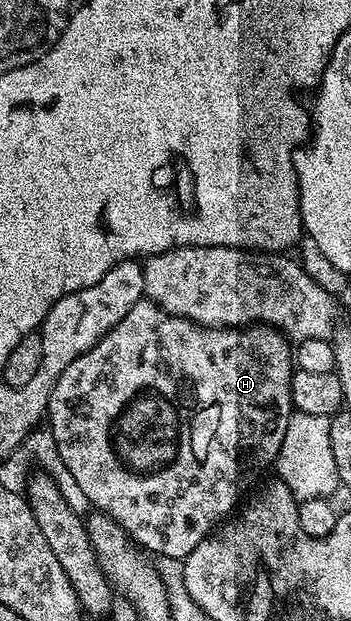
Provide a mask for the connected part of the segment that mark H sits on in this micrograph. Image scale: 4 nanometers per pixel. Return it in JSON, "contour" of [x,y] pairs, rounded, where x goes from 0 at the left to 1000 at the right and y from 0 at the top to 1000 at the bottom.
{"contour":[[[410,481],[387,488],[379,501],[368,501],[368,507],[356,507],[356,514],[345,514],[345,520],[313,530],[262,562],[208,578],[208,585],[197,585],[185,597],[174,597],[174,610],[162,610],[134,651],[128,678],[162,713],[162,726],[197,765],[219,771],[219,784],[242,791],[251,808],[262,815],[271,813],[268,818],[279,824],[328,837],[370,862],[376,871],[422,892],[456,890],[464,897],[519,900],[538,894],[538,887],[550,887],[550,881],[561,881],[561,874],[573,874],[573,868],[601,860],[618,842],[632,841],[684,812],[681,799],[761,754],[769,757],[781,750],[783,739],[801,726],[801,707],[812,707],[812,688],[835,663],[832,599],[835,556],[798,531],[735,520],[604,530],[541,517],[533,510],[496,510],[439,485]]]}

